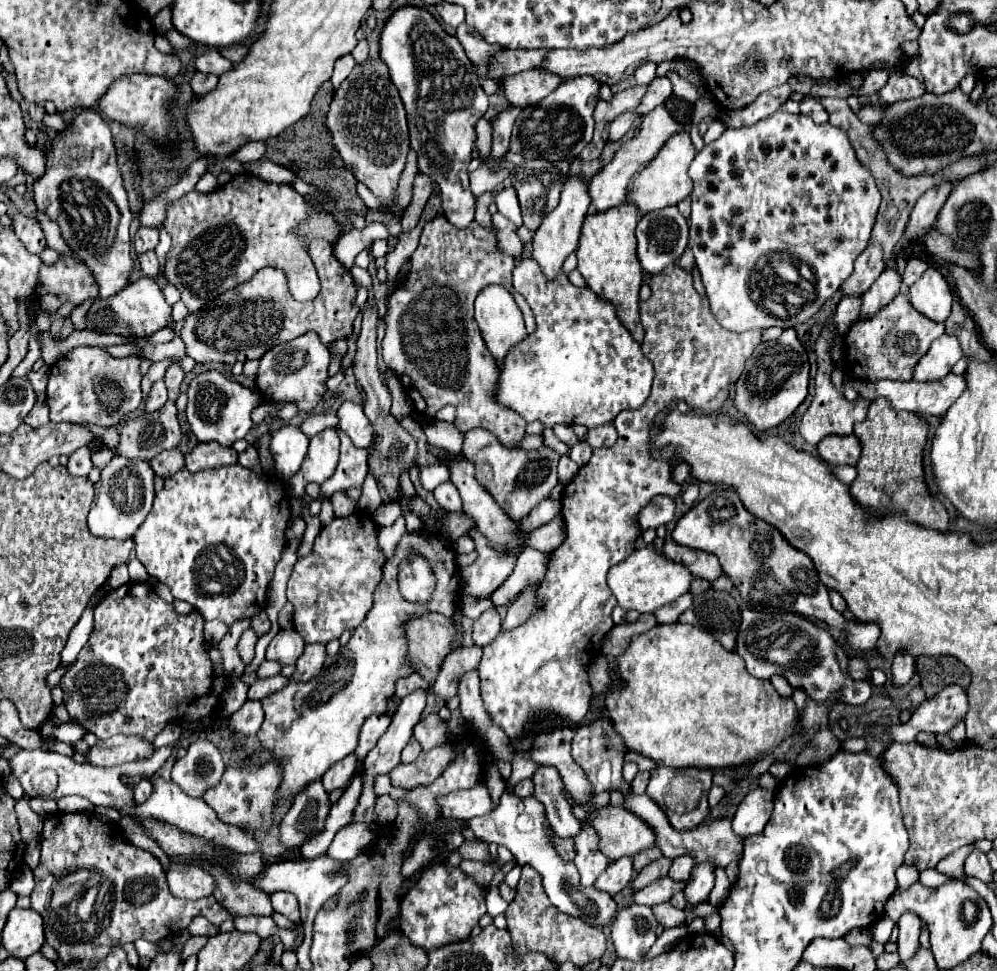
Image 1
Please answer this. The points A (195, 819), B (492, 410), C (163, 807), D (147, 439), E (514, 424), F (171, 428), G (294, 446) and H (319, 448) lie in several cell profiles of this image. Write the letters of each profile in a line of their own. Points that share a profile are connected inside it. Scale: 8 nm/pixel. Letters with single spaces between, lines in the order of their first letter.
A C
B E
D F
G
H

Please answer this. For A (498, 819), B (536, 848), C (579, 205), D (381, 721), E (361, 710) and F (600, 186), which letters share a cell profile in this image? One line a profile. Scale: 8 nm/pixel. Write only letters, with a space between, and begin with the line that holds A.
A B
C
D
E
F

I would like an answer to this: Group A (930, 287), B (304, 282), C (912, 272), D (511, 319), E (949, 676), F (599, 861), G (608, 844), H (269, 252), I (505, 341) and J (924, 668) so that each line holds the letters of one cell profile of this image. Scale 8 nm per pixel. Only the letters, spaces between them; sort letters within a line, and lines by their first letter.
A
B H
C
D I
E J
F
G

